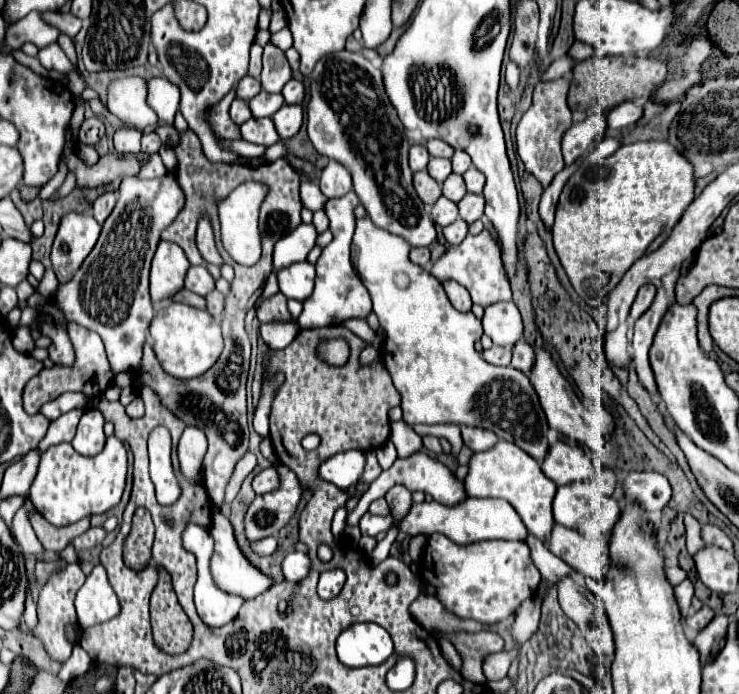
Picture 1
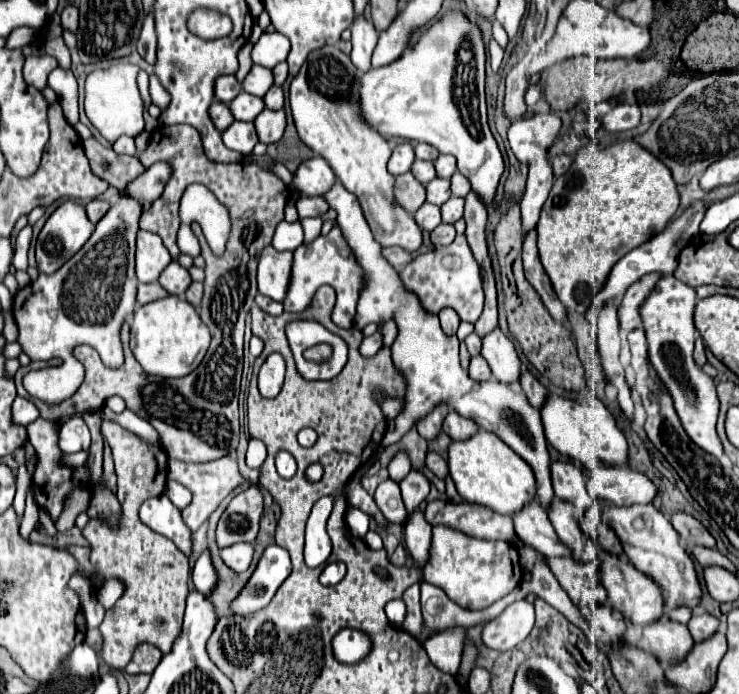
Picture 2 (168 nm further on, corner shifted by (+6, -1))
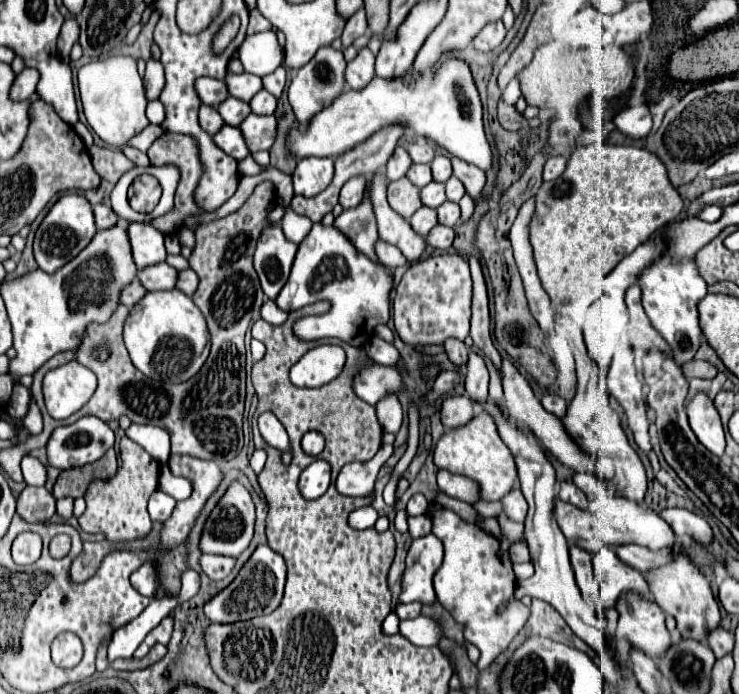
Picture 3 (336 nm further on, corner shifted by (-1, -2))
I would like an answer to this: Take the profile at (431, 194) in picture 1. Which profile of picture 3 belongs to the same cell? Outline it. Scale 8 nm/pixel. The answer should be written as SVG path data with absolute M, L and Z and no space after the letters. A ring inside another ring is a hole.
M402 177L388 185L388 191L386 191L388 203L398 215L402 215L404 219L410 219L414 211L422 207L418 199L418 191L420 191L418 187L414 187L406 177Z

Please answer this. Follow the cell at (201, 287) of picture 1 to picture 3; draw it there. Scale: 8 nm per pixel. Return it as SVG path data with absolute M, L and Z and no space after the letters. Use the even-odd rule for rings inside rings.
M156 263L138 271L138 279L146 291L174 289L176 277L178 277L178 271L168 263Z

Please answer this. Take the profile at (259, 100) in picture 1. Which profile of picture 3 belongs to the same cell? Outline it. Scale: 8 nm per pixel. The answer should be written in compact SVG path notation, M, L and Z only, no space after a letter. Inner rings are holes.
M234 97L224 99L216 109L218 109L218 113L222 115L222 121L224 121L226 125L232 125L232 127L238 127L238 125L242 123L242 119L250 113L248 103L238 101L238 99L234 99Z

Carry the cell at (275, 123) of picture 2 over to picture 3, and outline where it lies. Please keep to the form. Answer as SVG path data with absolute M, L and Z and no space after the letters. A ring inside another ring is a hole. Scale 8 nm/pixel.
M250 113L238 127L246 139L250 153L268 151L276 137L276 117L274 115L254 115Z

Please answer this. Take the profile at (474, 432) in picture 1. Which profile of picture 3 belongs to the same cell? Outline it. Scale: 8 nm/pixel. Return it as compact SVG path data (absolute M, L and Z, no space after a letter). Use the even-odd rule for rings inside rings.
M448 395L442 401L440 417L442 417L442 423L444 423L446 429L454 429L454 427L466 425L474 417L472 401L466 395Z

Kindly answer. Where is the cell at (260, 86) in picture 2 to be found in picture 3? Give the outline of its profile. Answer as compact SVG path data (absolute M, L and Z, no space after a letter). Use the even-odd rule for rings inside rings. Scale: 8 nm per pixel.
M227 68L224 83L230 91L230 97L236 97L240 101L250 101L256 95L256 91L262 89L262 79L260 77L250 75L250 73L236 75L229 68Z

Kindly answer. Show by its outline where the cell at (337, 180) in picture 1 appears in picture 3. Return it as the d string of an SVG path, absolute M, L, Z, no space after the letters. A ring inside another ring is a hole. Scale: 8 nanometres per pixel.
M306 157L298 161L292 173L294 195L310 197L324 191L334 175L334 161L330 157Z

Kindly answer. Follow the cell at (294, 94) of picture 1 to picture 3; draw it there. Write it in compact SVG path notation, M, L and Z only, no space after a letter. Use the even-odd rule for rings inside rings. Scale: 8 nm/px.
M262 89L254 95L254 99L250 99L248 105L250 105L252 113L256 113L256 115L272 115L276 109L276 99L272 95L268 95L268 91Z

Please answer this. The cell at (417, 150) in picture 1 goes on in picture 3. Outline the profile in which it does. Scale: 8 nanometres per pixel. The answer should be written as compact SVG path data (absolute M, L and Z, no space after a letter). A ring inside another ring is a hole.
M396 147L392 157L388 159L388 165L386 165L386 179L388 181L396 181L400 177L406 175L406 171L410 169L412 161L410 161L410 155L406 153L404 147Z

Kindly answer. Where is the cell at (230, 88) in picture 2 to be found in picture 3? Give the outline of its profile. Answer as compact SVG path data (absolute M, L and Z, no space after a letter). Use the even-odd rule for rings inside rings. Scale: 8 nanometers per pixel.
M198 77L194 81L194 91L198 91L198 97L204 105L212 105L212 107L218 107L228 97L226 83L212 77Z

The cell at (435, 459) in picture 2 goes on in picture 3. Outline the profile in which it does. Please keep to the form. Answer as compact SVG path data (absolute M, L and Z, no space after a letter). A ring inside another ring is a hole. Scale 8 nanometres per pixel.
M438 471L438 489L454 499L460 499L464 503L478 503L482 497L478 495L478 483L472 483L472 479L466 479L462 475L454 475L450 471Z

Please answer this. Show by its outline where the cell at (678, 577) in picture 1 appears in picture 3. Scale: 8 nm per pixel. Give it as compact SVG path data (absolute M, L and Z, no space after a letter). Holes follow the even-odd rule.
M626 593L616 605L620 619L616 639L630 643L634 649L650 655L654 661L660 659L668 647L672 647L670 633L664 625L664 613L660 607L646 597Z

